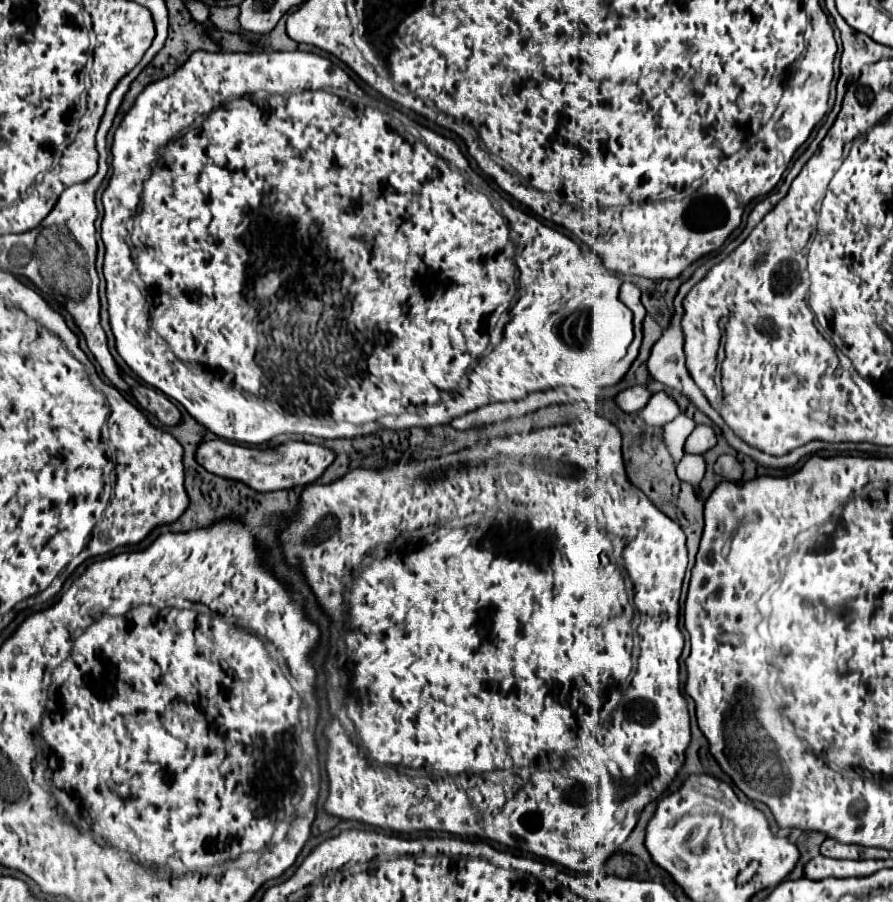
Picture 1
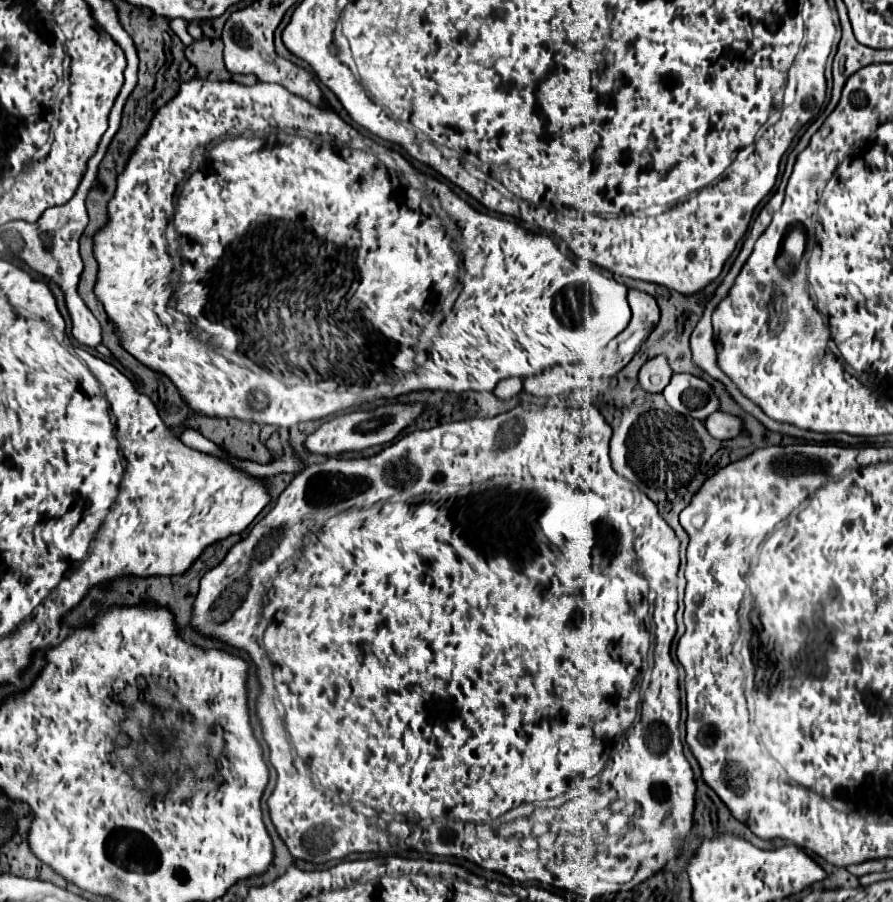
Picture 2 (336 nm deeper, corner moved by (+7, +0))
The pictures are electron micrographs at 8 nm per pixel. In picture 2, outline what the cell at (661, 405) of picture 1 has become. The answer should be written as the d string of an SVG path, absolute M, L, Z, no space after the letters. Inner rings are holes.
M688 373L672 375L662 395L674 411L700 421L704 421L718 409L718 397L710 389L710 385Z

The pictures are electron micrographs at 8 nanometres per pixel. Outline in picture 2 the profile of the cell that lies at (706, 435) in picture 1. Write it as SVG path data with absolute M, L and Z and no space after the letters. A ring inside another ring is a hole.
M716 411L714 415L710 415L706 421L704 421L708 433L714 437L714 439L732 439L740 433L740 419L728 415L728 413L722 413L722 411Z

